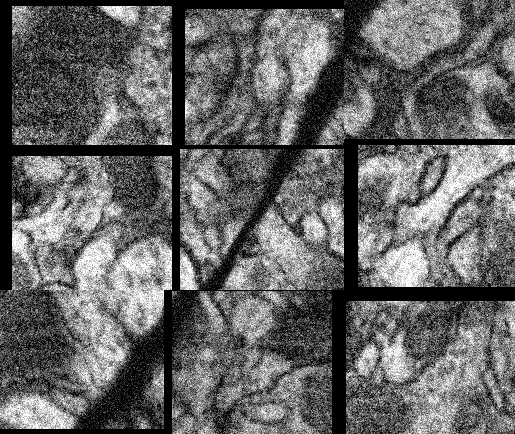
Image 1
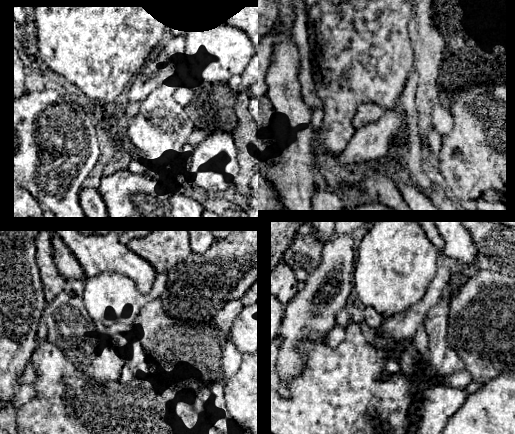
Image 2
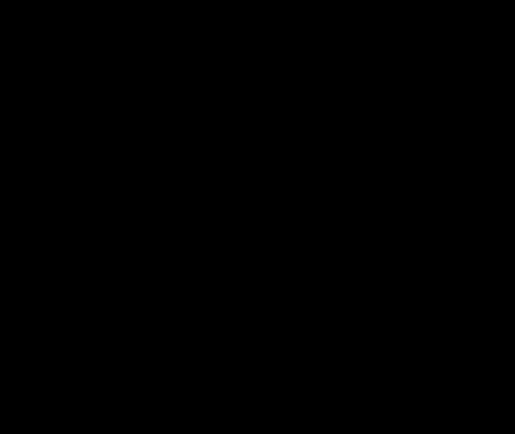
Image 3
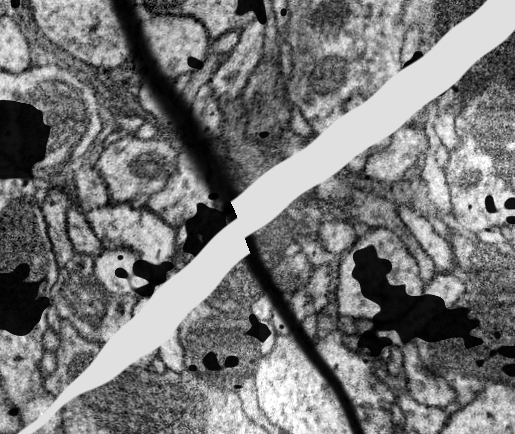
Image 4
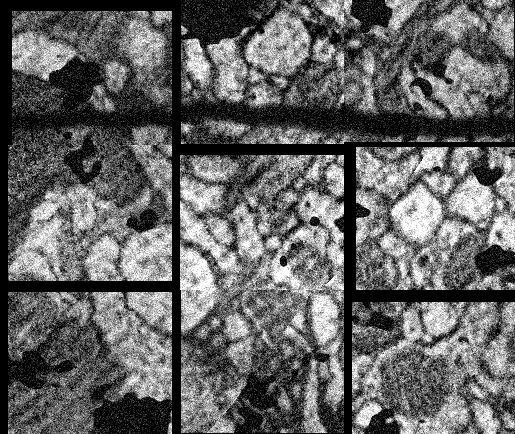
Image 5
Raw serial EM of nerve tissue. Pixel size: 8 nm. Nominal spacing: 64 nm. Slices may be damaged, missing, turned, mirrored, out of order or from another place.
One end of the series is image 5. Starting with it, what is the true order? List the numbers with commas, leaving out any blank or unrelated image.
5, 1, 2, 4

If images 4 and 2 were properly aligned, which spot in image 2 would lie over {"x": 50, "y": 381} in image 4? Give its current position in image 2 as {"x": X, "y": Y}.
{"x": 39, "y": 403}

